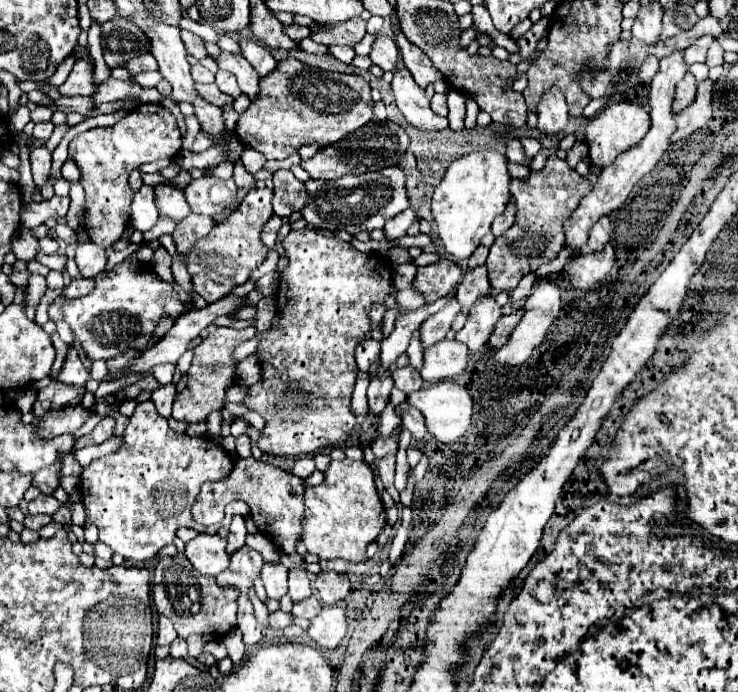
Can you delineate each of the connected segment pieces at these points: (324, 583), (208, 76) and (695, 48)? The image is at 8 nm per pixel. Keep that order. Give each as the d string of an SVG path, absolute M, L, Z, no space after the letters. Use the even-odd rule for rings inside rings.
M322 569L316 577L316 589L318 589L322 603L334 605L336 601L344 599L350 593L350 579L348 575L342 575L330 569Z
M194 65L192 67L192 79L198 81L198 83L214 83L214 75L202 65Z
M702 35L702 37L700 37L698 41L694 41L688 49L684 49L684 61L686 61L688 65L692 65L692 63L704 63L706 51L708 51L708 47L710 47L712 41L714 41L712 35Z

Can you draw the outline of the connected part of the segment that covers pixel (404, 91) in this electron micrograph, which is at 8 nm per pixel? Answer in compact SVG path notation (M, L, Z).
M406 67L394 73L390 85L396 97L396 105L410 125L422 131L442 131L448 127L448 119L438 117L430 109L430 99L426 97L424 89L418 83L414 83L414 77L410 77L410 71L406 71Z

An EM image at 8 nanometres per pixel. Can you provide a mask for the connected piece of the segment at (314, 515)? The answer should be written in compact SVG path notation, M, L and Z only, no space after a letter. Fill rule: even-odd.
M330 461L324 471L324 481L318 487L306 489L302 541L308 553L320 559L366 561L366 545L376 541L386 525L386 509L374 485L374 475L366 461Z

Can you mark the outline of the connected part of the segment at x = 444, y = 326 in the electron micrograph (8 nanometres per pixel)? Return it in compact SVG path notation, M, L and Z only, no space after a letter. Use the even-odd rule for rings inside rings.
M448 295L448 303L444 305L444 309L440 309L436 315L428 317L422 327L420 327L420 341L422 347L428 349L430 345L442 341L454 321L454 317L460 313L460 303L454 295Z

